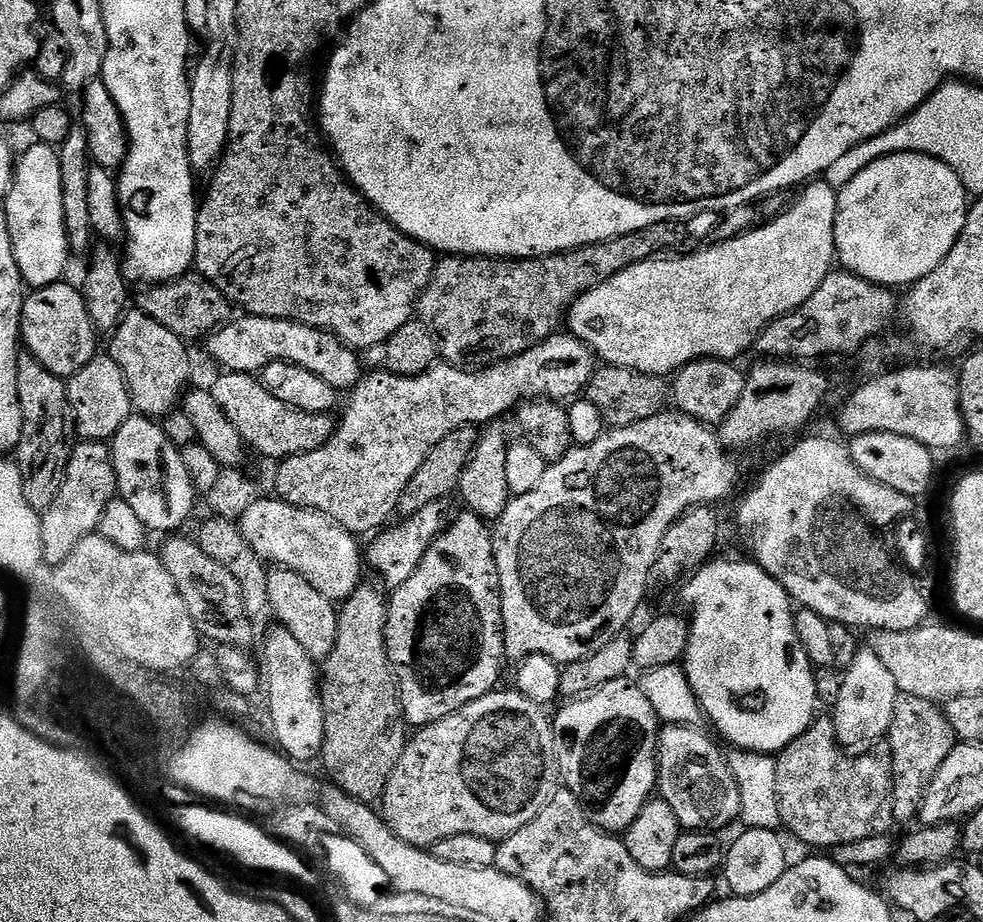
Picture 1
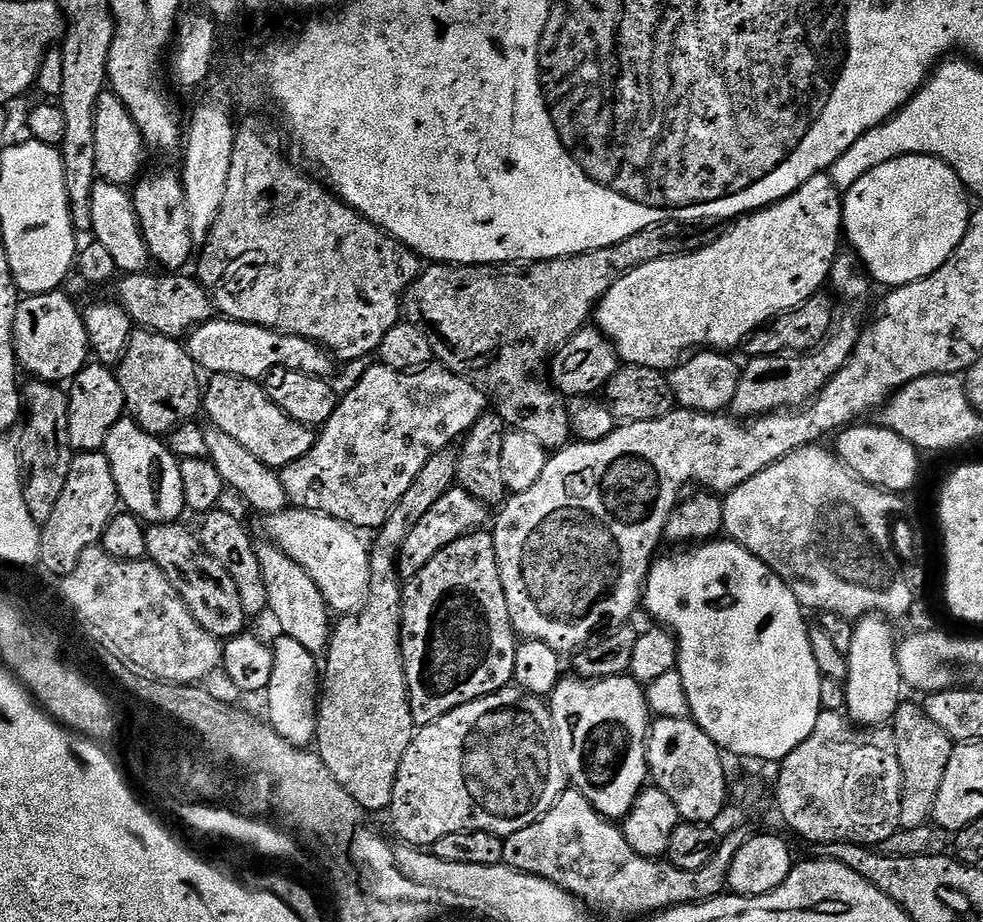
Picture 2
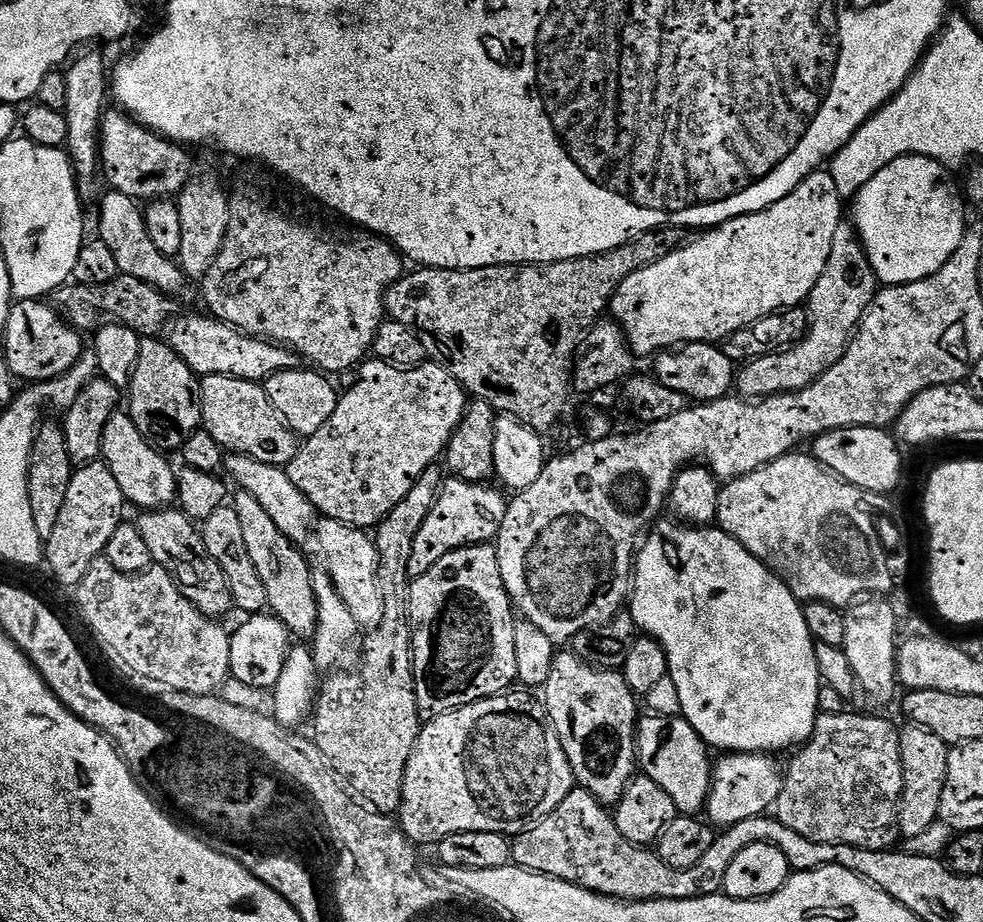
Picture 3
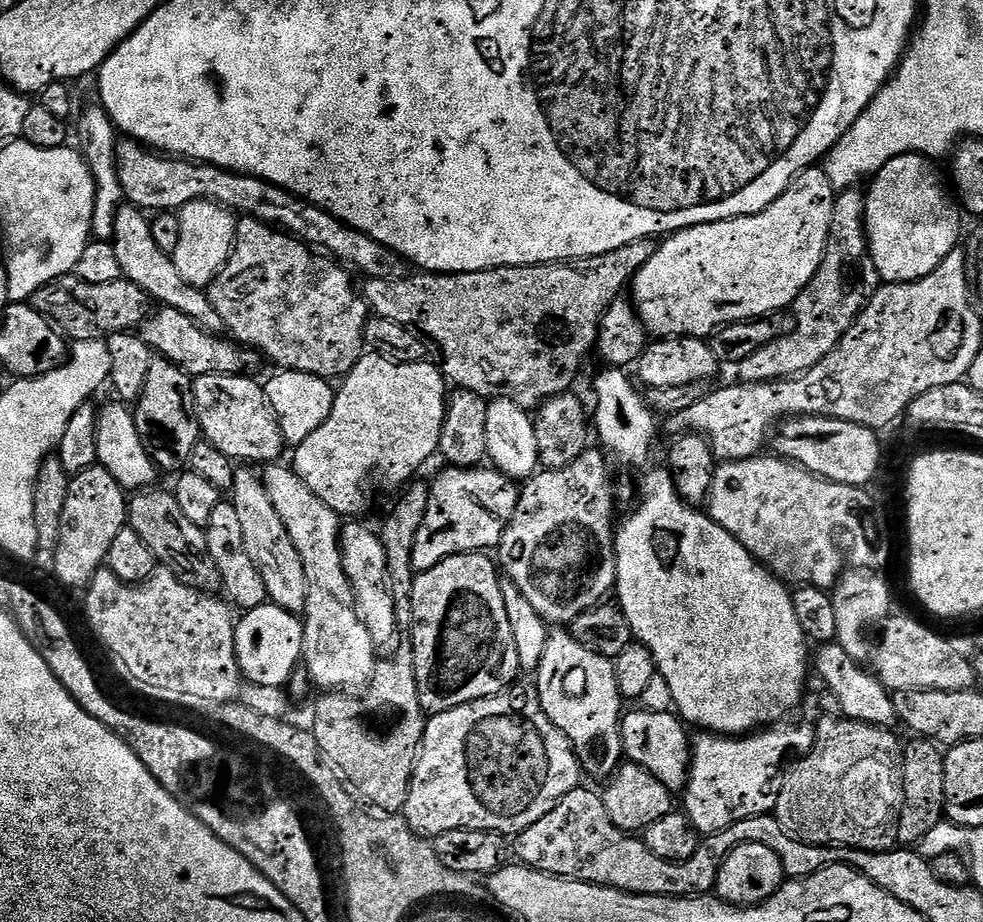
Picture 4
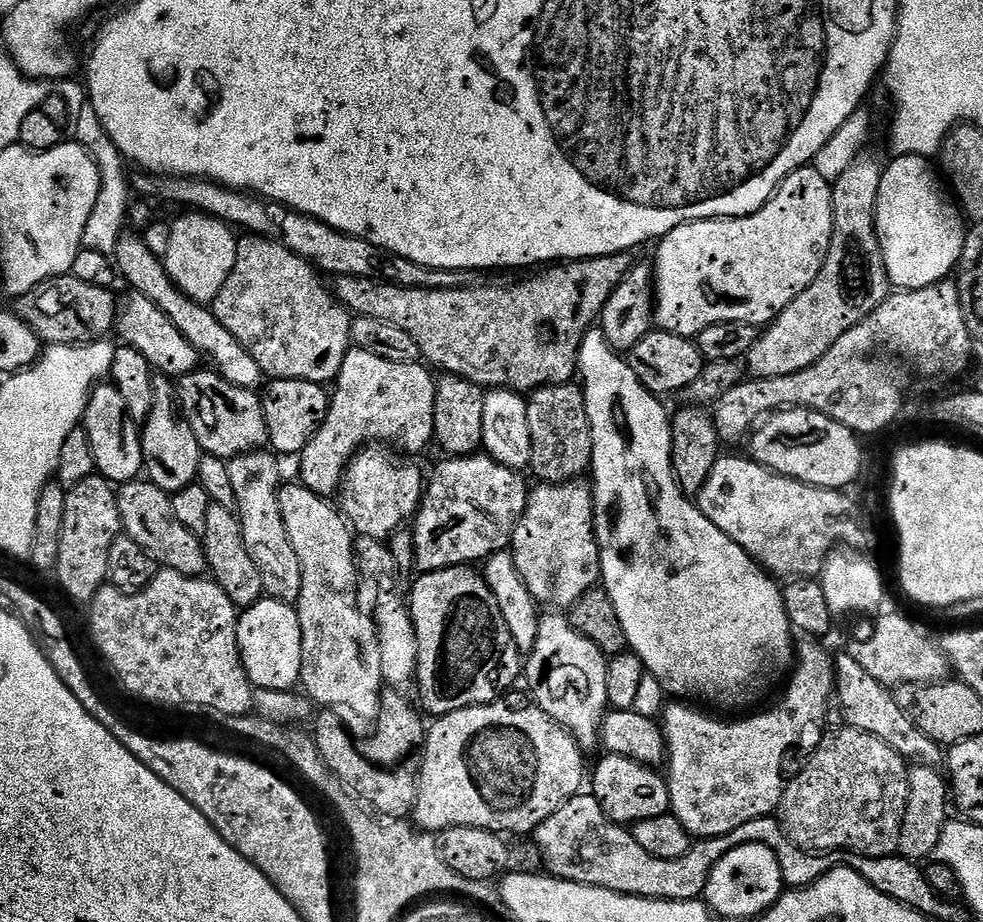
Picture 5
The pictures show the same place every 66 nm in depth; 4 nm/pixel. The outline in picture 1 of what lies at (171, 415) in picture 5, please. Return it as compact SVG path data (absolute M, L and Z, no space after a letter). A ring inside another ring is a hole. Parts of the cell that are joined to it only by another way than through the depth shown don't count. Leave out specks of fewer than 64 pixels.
M139 310L125 312L110 340L110 355L114 362L118 362L126 378L133 409L149 418L163 418L177 411L189 387L188 379L192 376L192 360L188 357L189 345L185 340L174 334L174 330L166 330L162 322L154 322L154 318Z

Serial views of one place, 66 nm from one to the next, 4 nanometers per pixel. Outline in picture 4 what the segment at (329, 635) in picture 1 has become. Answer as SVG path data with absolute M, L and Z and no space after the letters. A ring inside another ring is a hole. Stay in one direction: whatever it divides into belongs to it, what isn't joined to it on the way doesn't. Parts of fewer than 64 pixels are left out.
M248 466L237 467L230 489L230 503L234 510L238 510L246 551L254 566L258 566L262 582L266 582L269 601L287 612L303 613L306 606L306 570L302 570L302 558L294 547L294 542L290 542L290 534L282 518L278 518L278 512L274 510L274 504L266 494L263 479L257 473L255 476L251 470L253 471Z

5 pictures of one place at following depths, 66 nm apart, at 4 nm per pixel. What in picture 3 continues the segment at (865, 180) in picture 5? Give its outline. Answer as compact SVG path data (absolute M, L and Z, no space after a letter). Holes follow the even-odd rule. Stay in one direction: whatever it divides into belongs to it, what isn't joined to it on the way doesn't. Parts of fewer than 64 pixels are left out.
M841 222L830 246L830 258L826 258L826 270L822 270L822 278L818 278L806 301L810 317L807 332L787 350L772 350L767 356L747 361L739 369L735 391L744 398L763 398L810 386L846 354L852 335L868 313L877 291L878 281L855 223Z

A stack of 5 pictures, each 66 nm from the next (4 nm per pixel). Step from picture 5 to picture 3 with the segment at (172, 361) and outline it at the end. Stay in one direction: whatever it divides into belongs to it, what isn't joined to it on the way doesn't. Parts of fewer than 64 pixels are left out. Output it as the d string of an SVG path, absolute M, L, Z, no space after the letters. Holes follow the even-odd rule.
M177 315L166 328L169 346L186 362L186 366L190 366L190 370L196 372L197 376L201 378L233 376L243 380L263 382L269 380L276 372L301 367L301 357L297 356L291 348L273 344L271 340L260 340L256 336L248 336L242 330L224 324L211 315L203 315Z

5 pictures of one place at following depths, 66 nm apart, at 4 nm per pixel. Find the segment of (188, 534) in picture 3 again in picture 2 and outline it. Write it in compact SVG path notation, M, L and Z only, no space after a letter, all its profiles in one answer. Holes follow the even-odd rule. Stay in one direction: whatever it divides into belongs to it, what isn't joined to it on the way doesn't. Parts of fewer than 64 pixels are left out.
M183 523L154 524L146 531L147 559L163 570L168 581L174 586L174 590L184 599L184 605L194 614L194 618L204 627L209 634L217 638L231 638L239 636L245 631L246 617L242 610L242 598L238 598L238 586L234 586L234 578L210 558L210 554L204 552L204 547L199 535L188 528L183 528Z

